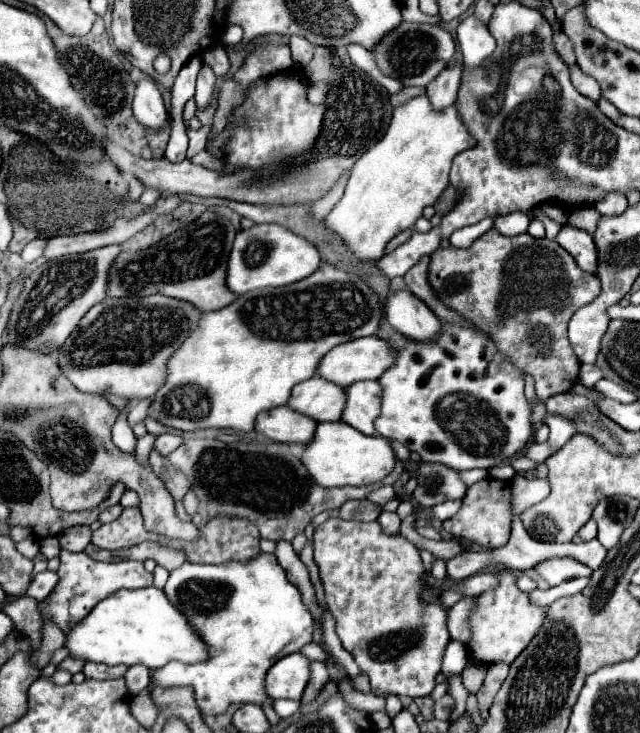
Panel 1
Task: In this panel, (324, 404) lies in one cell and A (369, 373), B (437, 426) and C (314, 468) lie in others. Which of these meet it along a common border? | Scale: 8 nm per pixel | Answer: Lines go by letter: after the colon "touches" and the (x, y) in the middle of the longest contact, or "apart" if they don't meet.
A: touches (330, 380)
B: apart
C: touches (329, 421)

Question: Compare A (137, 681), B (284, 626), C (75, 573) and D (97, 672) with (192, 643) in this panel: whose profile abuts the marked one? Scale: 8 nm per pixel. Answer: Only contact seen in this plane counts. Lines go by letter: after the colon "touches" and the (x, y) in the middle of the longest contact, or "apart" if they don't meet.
A: touches (142, 665)
B: touches (193, 628)
C: touches (107, 597)
D: touches (107, 664)

